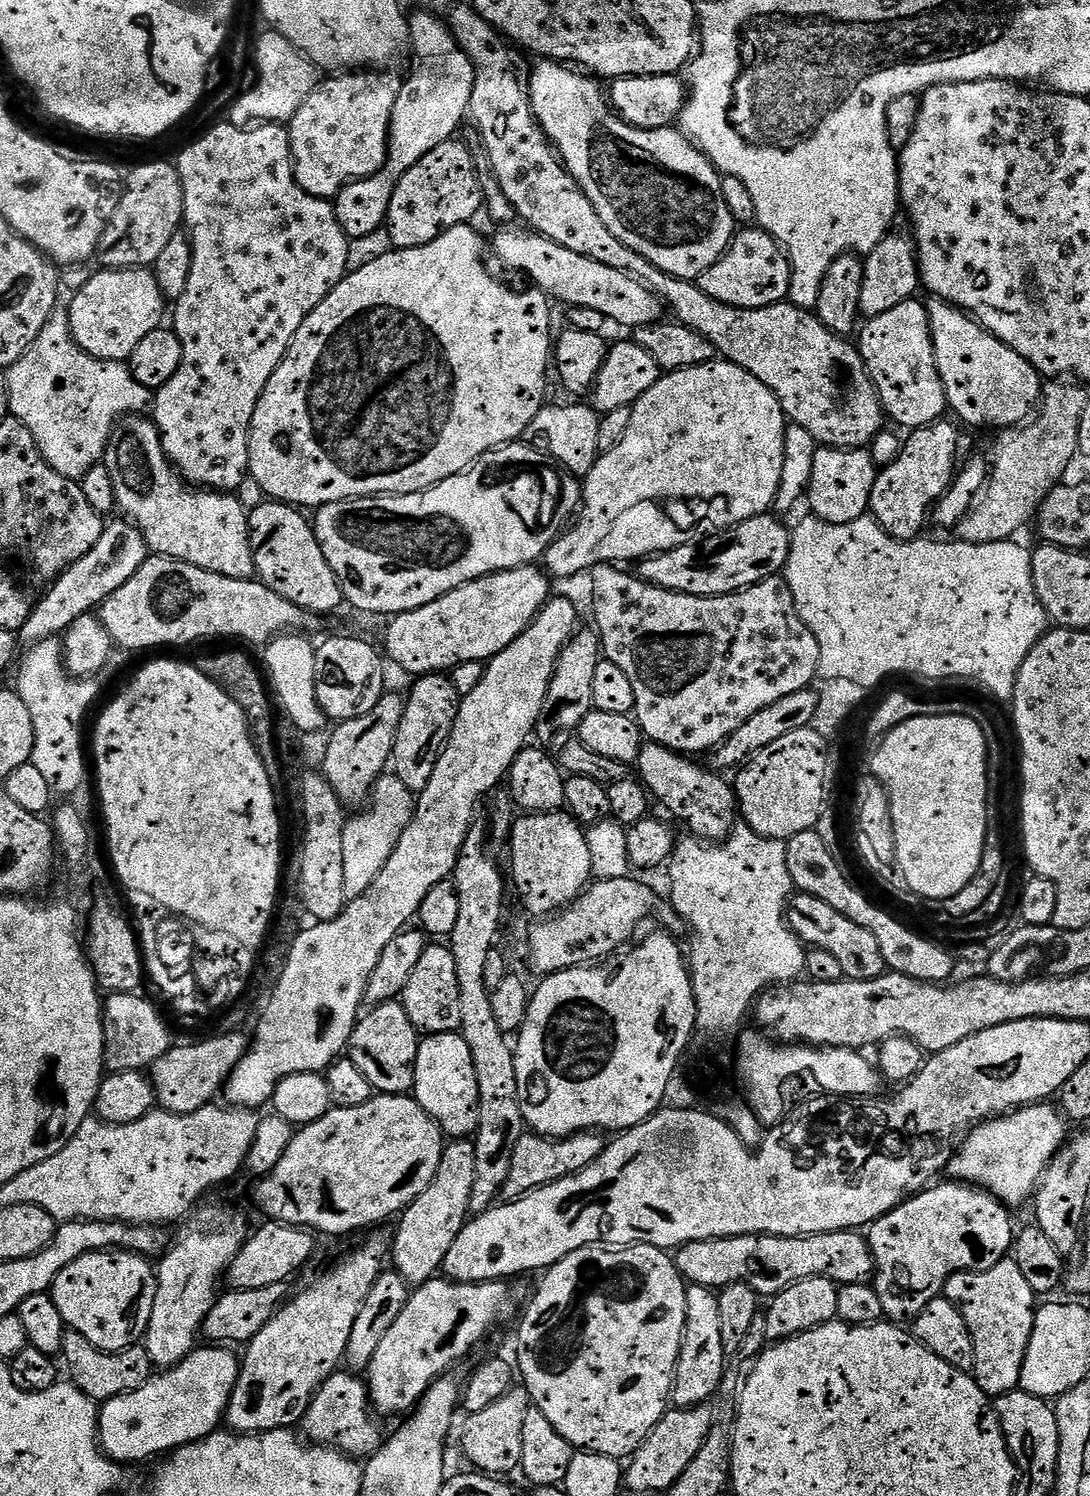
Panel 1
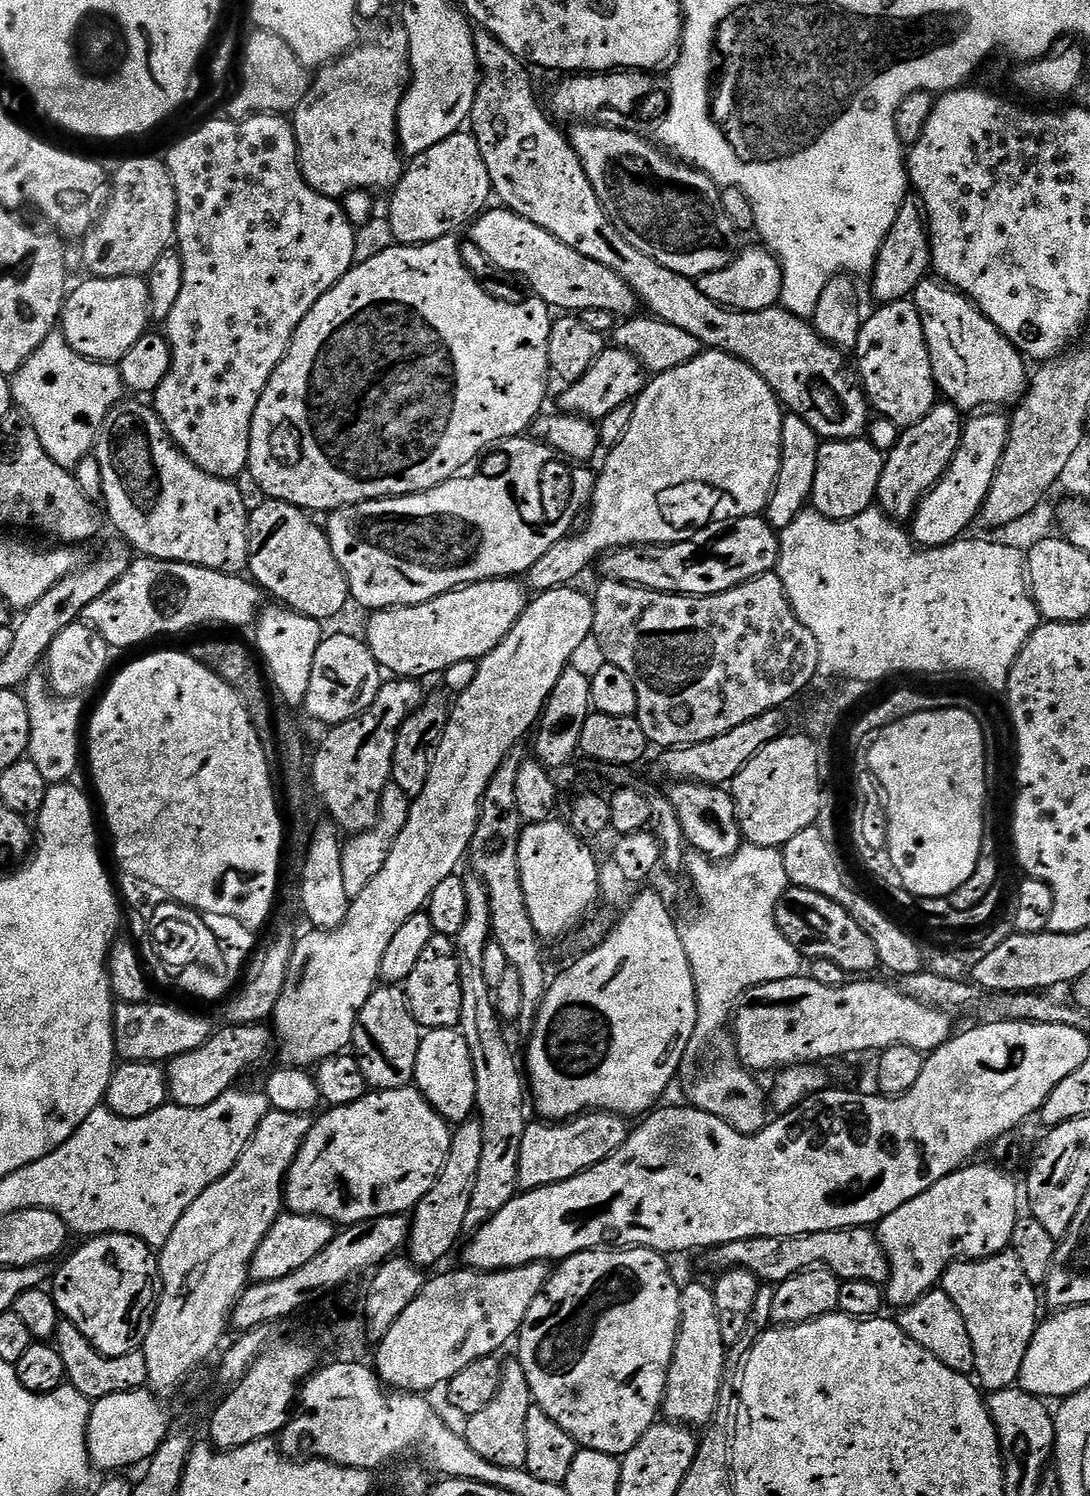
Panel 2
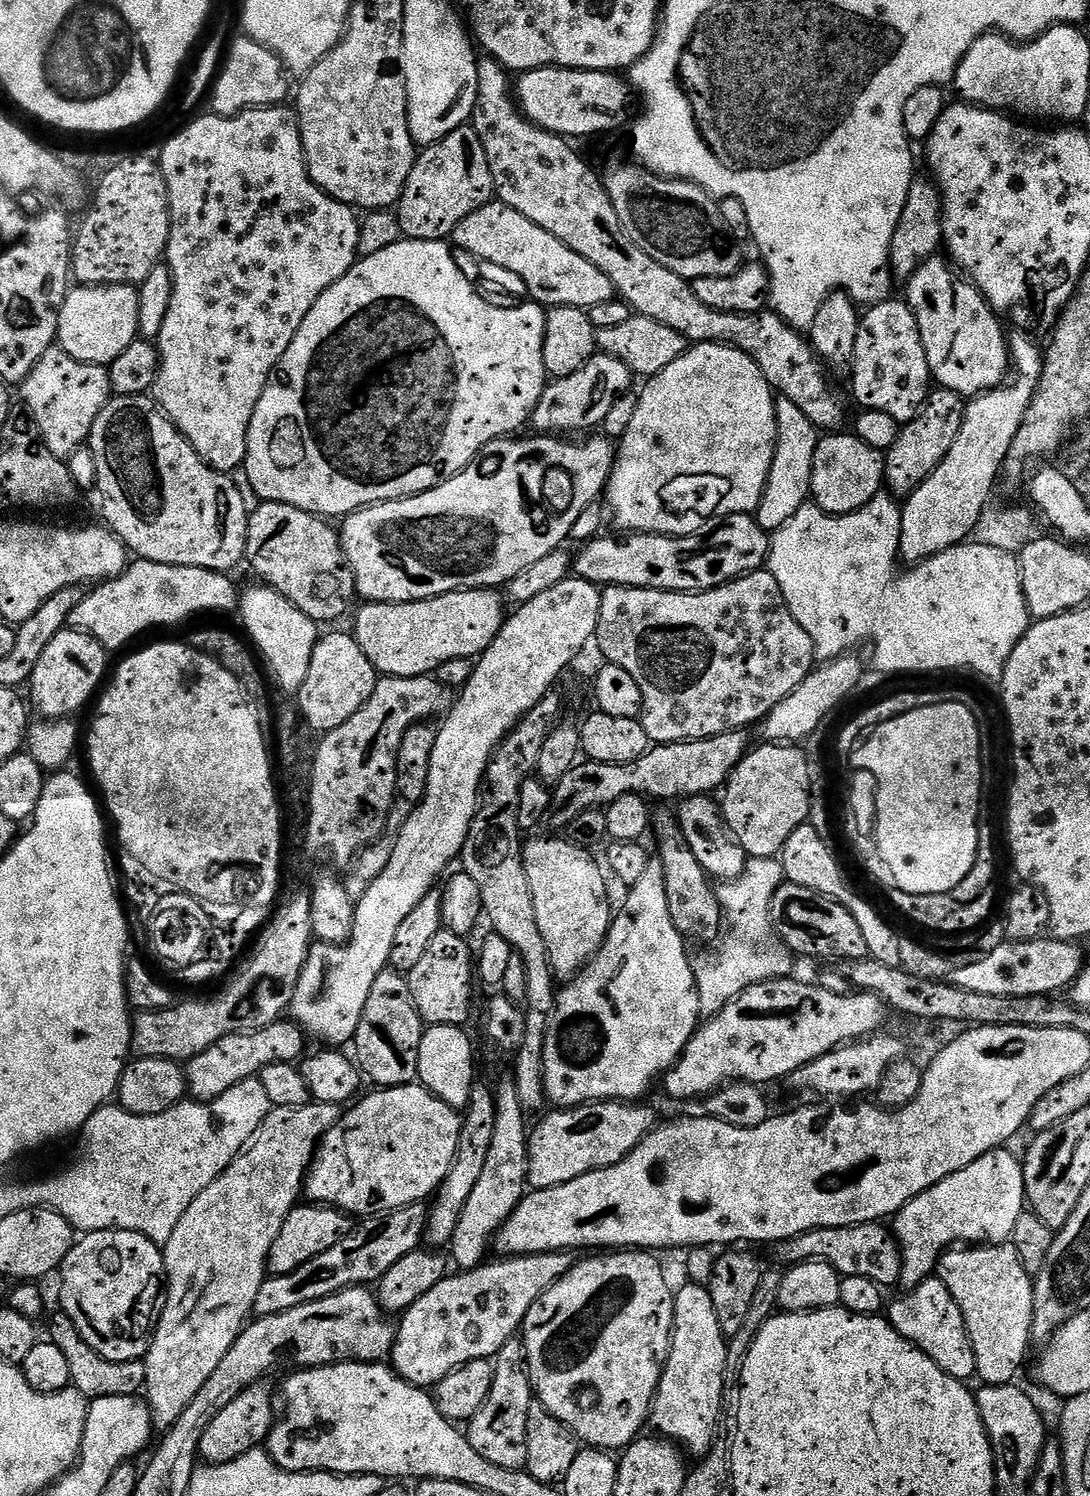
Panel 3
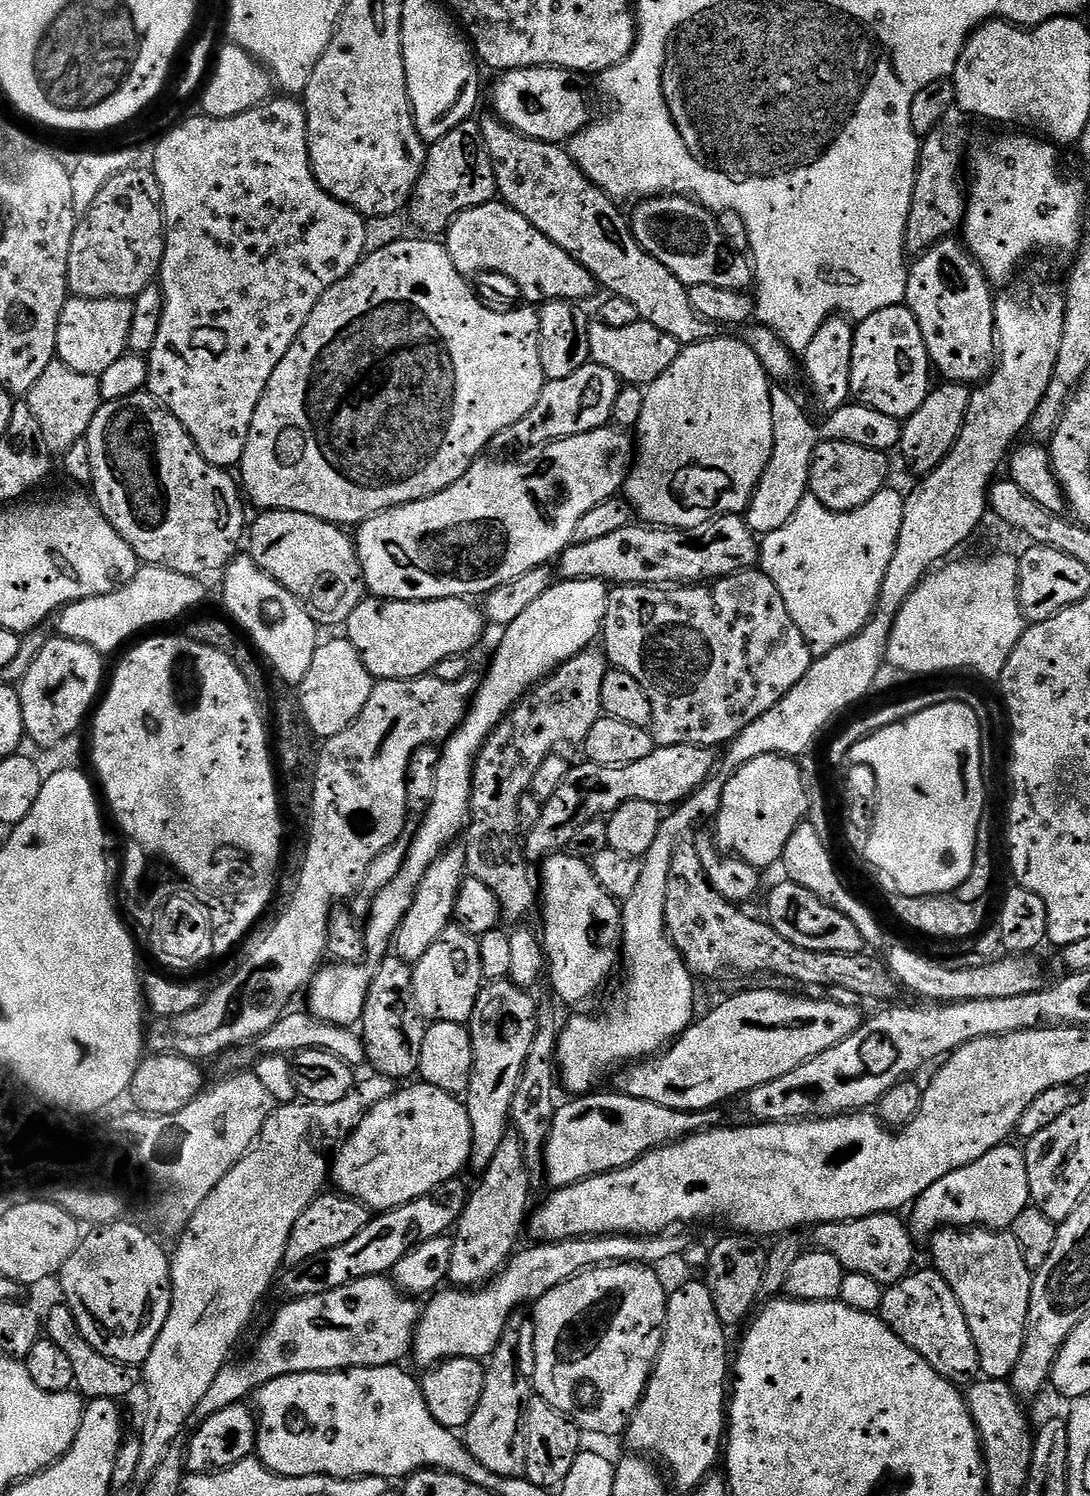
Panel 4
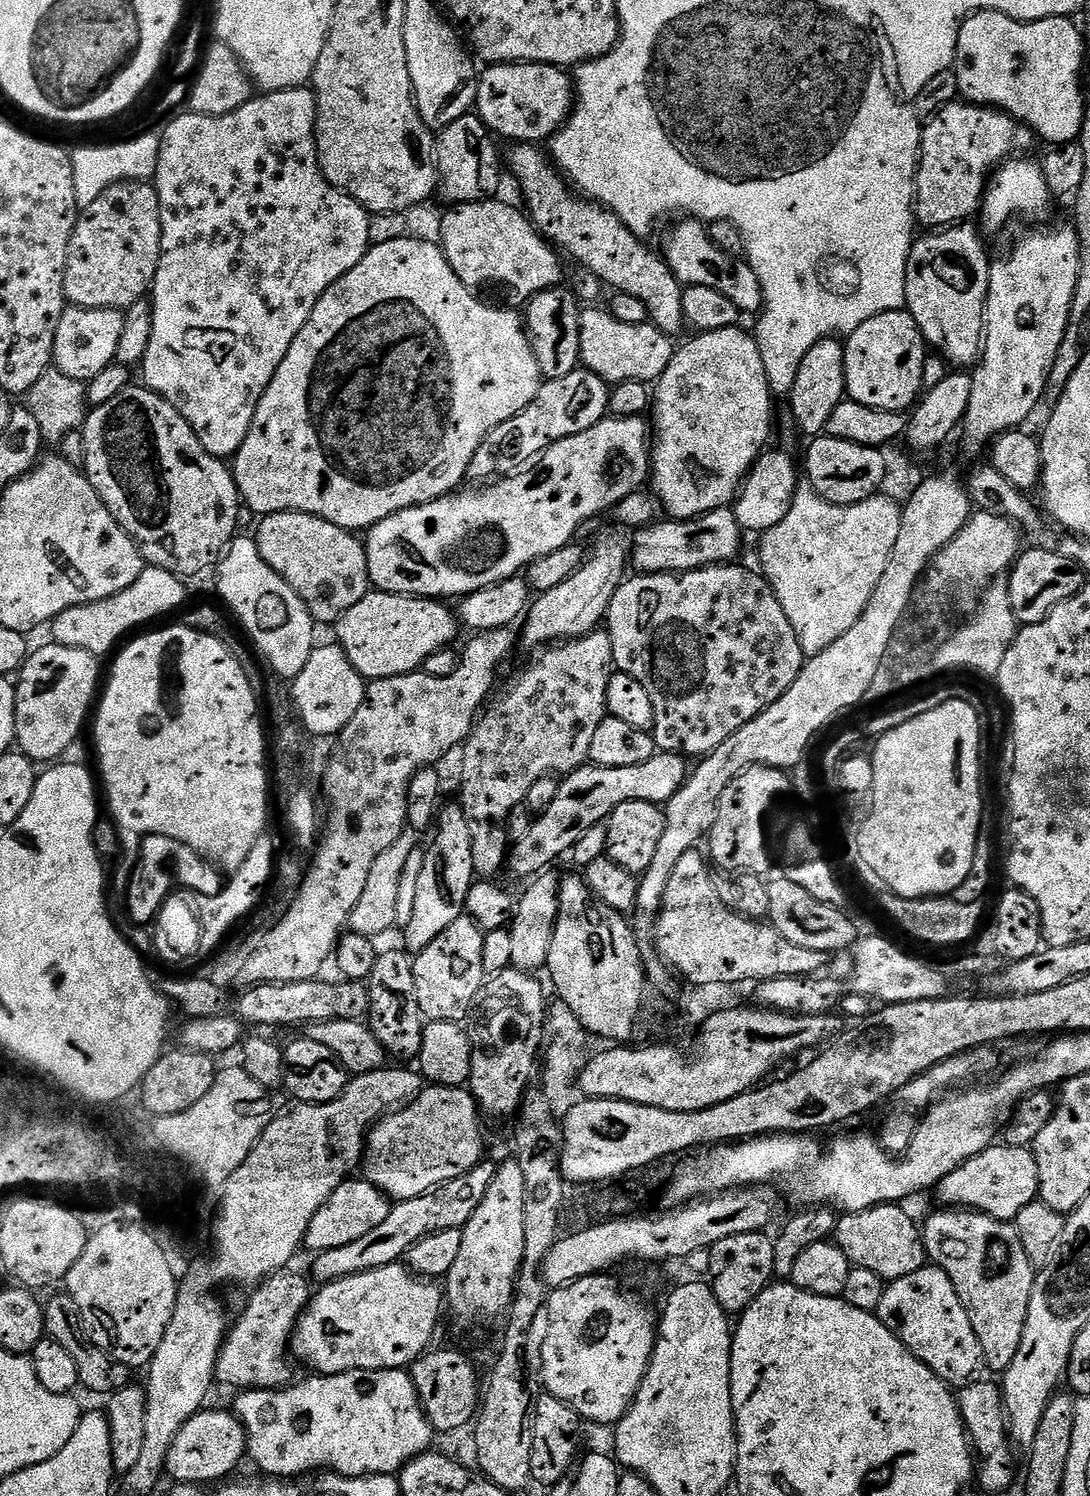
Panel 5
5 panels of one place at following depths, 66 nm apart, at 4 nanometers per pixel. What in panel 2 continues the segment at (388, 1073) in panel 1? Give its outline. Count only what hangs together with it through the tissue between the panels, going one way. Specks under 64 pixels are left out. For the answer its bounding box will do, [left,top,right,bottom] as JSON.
[350,986,421,1089]

